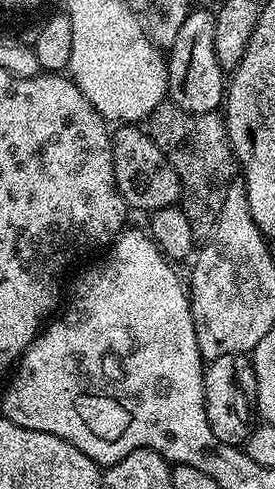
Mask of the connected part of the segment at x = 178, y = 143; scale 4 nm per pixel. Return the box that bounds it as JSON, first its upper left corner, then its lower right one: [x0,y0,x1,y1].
[147,100,235,240]

